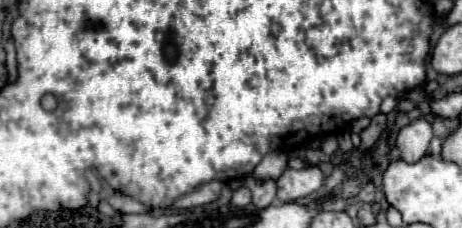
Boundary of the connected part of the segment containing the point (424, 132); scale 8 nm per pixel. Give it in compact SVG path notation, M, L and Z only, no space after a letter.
M419 119L419 121L413 121L399 131L395 145L397 145L403 161L417 163L419 159L423 159L427 155L431 139L433 139L431 125L423 119Z

